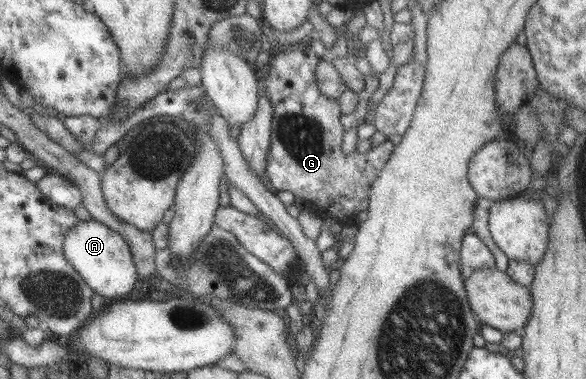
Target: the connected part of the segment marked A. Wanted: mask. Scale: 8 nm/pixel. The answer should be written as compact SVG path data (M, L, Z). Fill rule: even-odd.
M90 219L76 221L73 230L69 230L63 238L63 257L73 267L94 293L117 299L127 295L136 281L136 269L127 243L115 231Z

